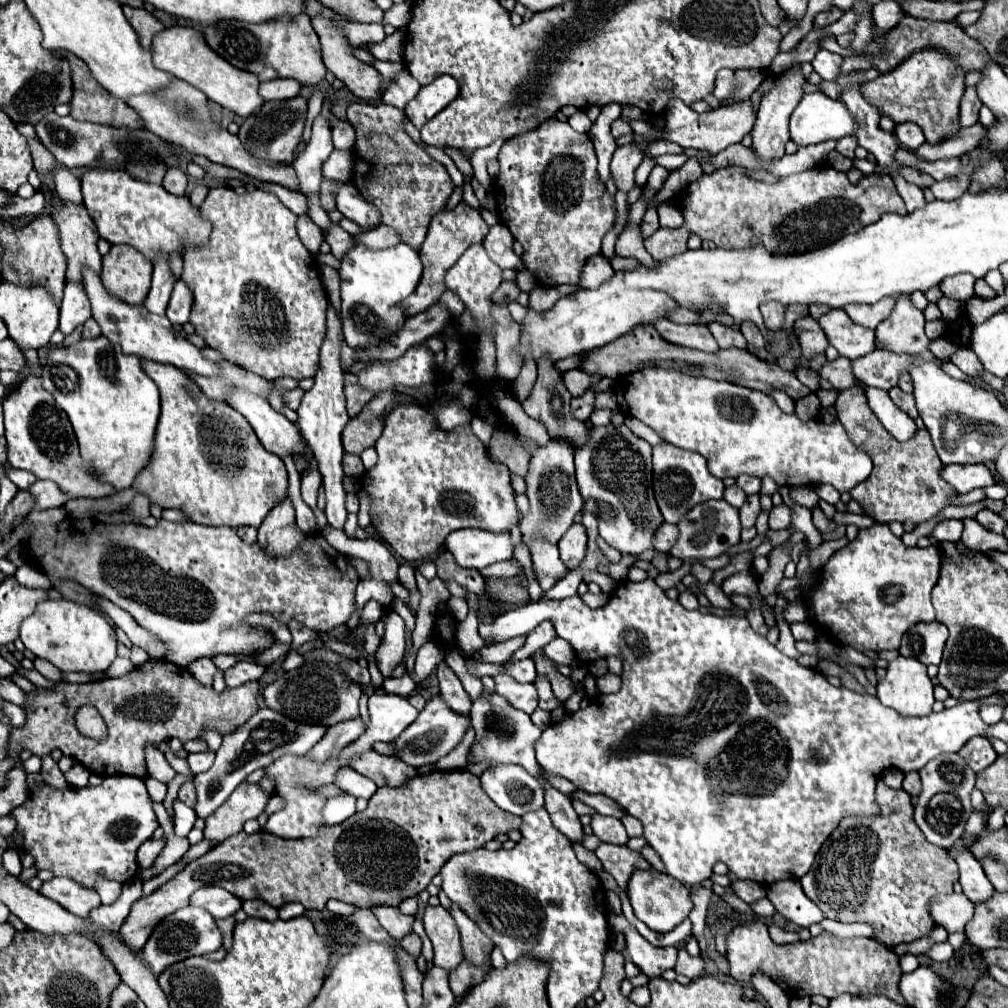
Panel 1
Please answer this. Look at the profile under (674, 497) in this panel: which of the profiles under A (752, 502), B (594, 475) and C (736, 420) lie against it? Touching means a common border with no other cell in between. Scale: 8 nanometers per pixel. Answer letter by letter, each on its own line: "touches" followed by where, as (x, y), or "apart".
A: apart
B: touches (652, 487)
C: touches (698, 454)

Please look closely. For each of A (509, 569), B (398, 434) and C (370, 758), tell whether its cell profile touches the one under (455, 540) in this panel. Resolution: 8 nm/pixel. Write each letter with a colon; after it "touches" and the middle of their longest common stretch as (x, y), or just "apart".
A: touches (496, 562)
B: touches (472, 527)
C: apart

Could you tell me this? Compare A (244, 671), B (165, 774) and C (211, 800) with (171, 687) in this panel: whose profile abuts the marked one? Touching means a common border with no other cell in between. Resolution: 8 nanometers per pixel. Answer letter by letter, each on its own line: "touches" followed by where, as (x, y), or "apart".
A: touches (241, 684)
B: touches (144, 754)
C: touches (241, 724)

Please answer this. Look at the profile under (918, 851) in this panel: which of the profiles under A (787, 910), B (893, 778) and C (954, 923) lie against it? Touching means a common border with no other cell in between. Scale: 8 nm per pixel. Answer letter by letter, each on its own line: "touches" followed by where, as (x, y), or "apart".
A: touches (810, 899)
B: touches (889, 785)
C: touches (930, 905)

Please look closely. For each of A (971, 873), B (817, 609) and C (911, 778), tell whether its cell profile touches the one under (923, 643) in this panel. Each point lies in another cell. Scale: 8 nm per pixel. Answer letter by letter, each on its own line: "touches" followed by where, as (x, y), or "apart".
A: apart
B: touches (910, 627)
C: apart

